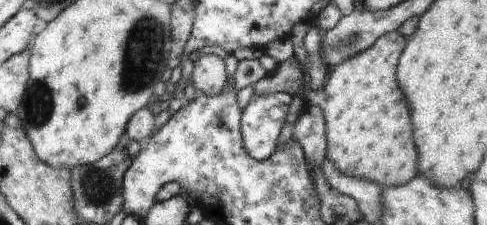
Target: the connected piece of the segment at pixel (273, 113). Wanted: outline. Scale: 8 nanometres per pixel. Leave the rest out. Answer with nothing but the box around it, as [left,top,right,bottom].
[240,92,292,160]

